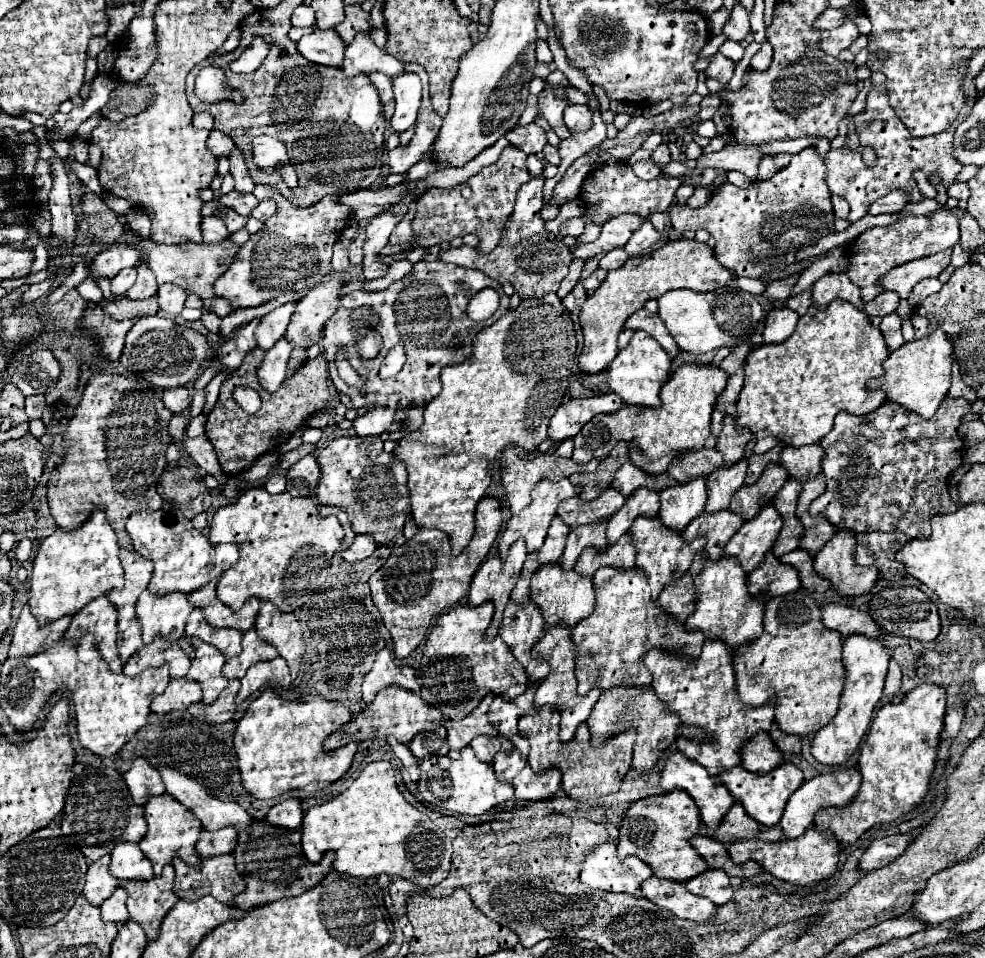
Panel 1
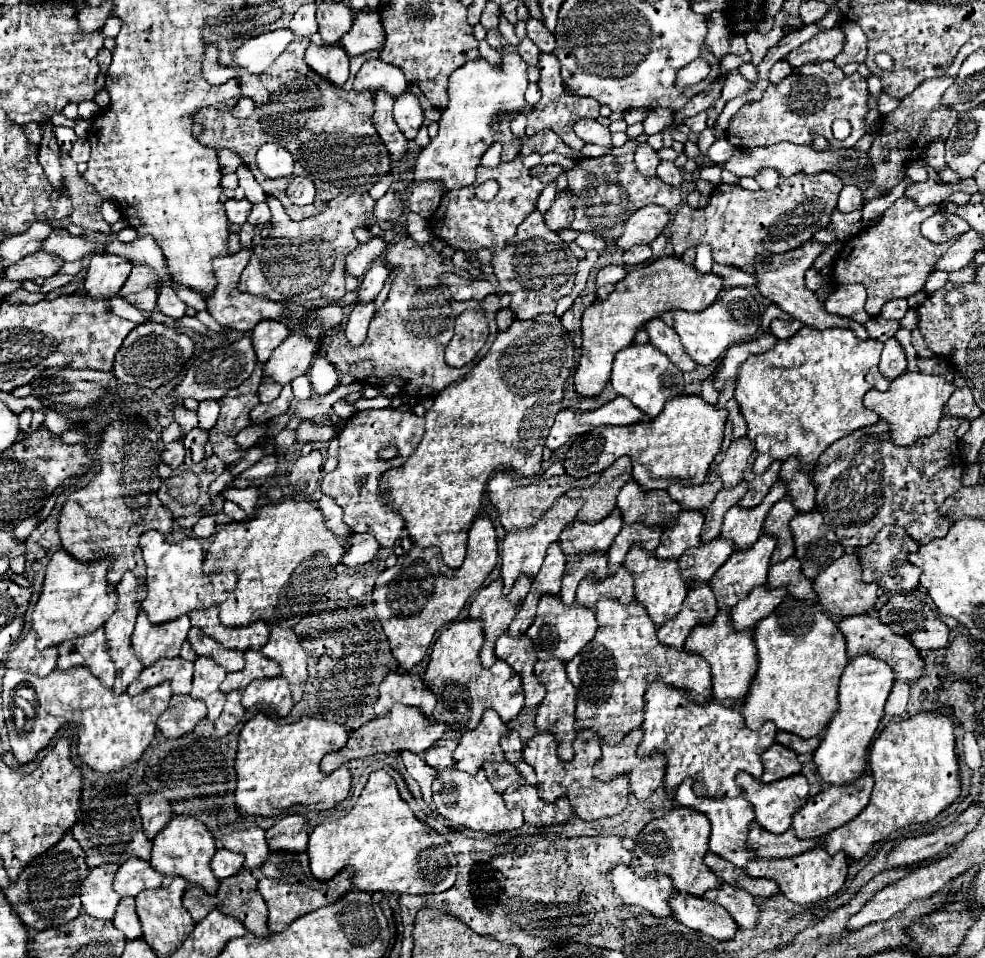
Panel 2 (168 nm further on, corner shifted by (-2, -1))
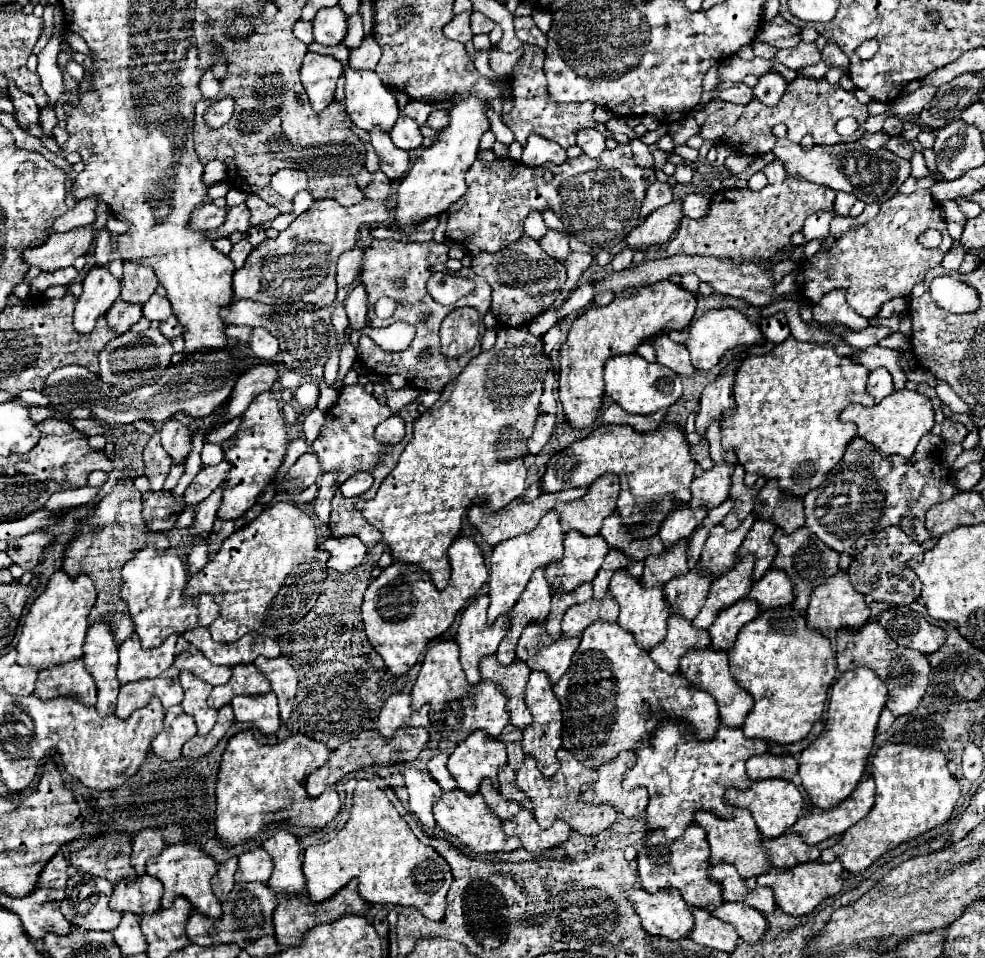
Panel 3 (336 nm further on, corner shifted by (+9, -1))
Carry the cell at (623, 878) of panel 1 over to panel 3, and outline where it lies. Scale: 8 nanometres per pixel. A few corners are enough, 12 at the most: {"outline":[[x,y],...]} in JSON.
{"outline":[[676,889],[626,897],[650,935],[688,937],[694,919]]}

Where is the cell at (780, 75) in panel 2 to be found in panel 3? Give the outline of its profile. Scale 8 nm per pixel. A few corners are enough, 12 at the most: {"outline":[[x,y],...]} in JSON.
{"outline":[[768,71],[754,87],[754,97],[776,105],[786,91],[786,79]]}

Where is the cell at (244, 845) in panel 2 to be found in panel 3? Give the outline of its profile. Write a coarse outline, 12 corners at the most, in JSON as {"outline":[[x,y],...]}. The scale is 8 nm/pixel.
{"outline":[[262,847],[240,853],[236,883],[266,883],[270,855]]}

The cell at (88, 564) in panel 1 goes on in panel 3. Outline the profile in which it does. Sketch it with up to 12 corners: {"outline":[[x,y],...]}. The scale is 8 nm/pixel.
{"outline":[[54,571],[30,605],[18,663],[82,655],[96,589]]}

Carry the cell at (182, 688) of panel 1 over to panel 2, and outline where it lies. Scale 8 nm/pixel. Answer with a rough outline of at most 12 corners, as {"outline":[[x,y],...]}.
{"outline":[[175,695],[157,727],[167,739],[191,733],[205,715],[203,701]]}

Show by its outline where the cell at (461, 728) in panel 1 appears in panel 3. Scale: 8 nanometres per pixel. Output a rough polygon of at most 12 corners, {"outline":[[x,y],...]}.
{"outline":[[484,729],[458,743],[448,771],[476,793],[506,763],[506,747]]}

